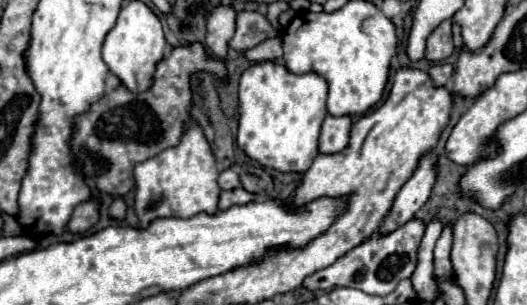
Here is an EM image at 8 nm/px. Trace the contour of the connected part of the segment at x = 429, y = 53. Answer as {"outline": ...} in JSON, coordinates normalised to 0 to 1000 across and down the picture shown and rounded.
{"outline":[[[843,66],[812,118],[812,144],[808,144],[808,177],[805,184],[816,203],[846,197],[861,170],[861,138],[858,138],[858,98],[854,92],[858,92],[858,66]]]}

